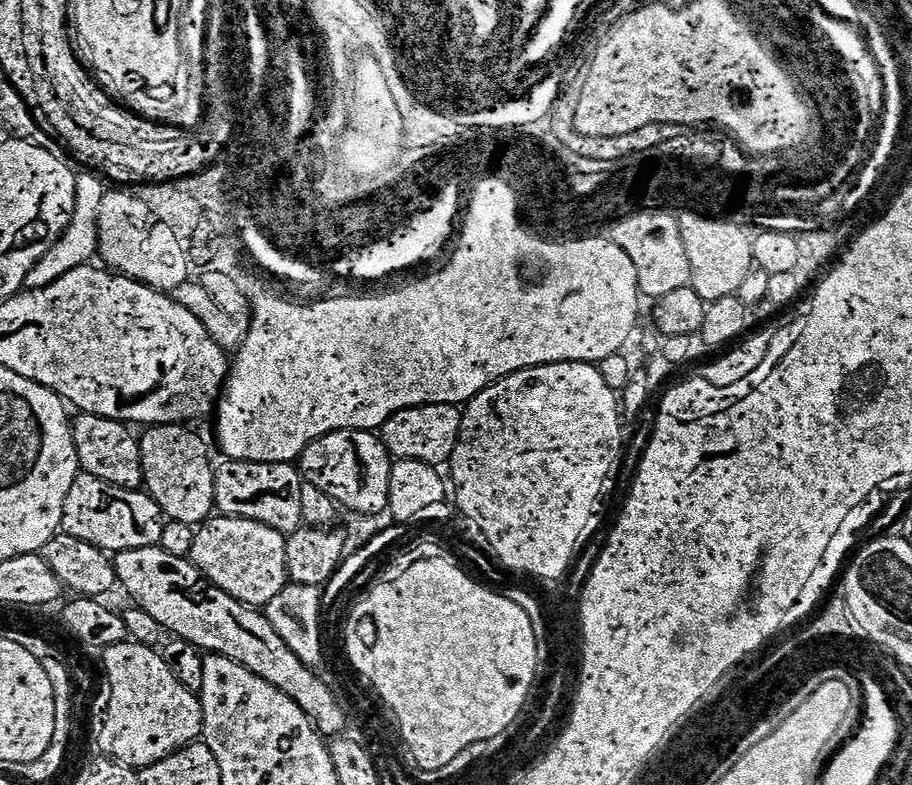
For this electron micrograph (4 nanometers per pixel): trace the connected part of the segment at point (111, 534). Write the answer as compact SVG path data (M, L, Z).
M81 474L74 486L70 486L62 528L67 535L82 538L110 554L119 554L157 547L163 541L165 523L164 511L147 491L124 488L97 476Z

